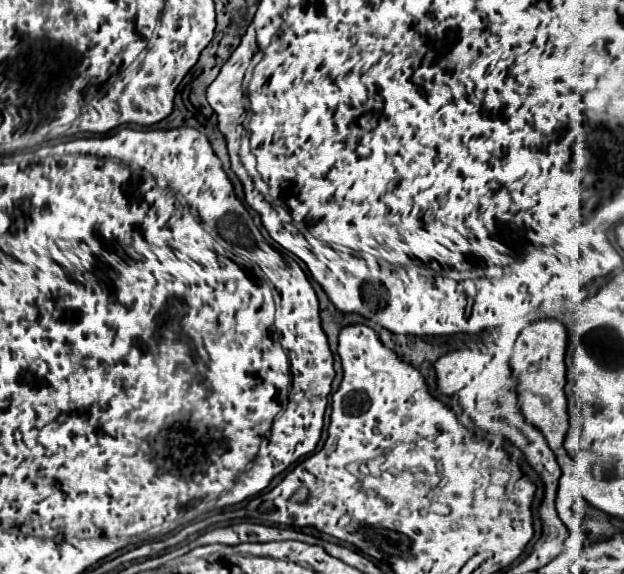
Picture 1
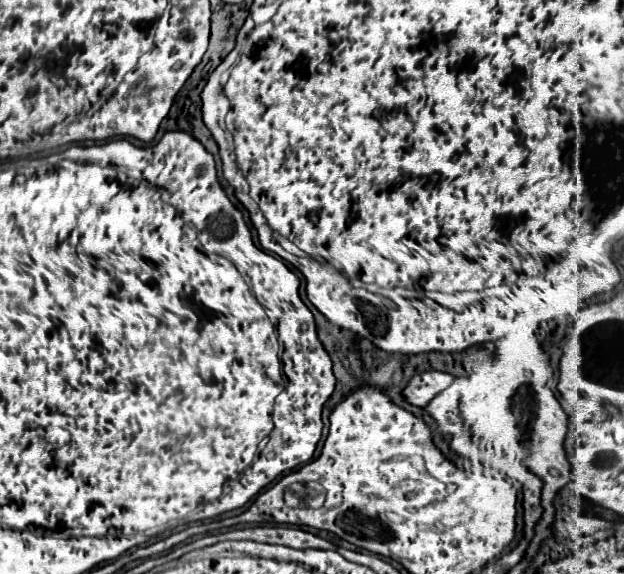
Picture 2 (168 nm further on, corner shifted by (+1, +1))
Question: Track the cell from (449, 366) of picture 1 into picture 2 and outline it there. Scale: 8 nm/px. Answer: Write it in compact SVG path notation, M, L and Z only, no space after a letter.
M426 371L410 379L408 387L404 389L404 395L408 403L424 407L428 405L440 391L450 387L454 383L454 375L446 371Z

